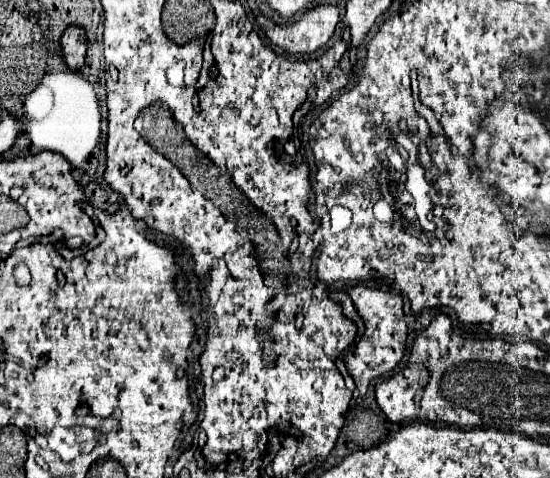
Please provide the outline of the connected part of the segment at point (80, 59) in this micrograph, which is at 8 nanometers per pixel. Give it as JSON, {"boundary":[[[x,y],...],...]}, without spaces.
{"boundary":[[[68,27],[62,35],[62,53],[70,69],[80,69],[86,57],[86,31],[82,27]]]}

